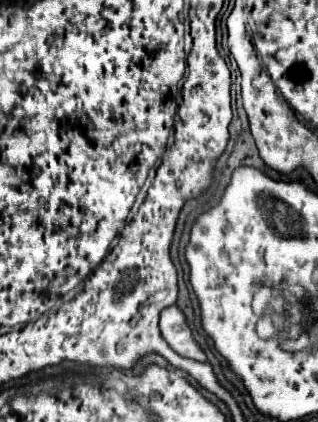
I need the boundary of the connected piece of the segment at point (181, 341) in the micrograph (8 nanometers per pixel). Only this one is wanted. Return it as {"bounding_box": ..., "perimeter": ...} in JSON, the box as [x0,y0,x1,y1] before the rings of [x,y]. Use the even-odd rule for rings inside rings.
{"bounding_box":[160,305,206,361],"perimeter":[[[172,305],[172,307],[162,311],[160,331],[162,331],[164,339],[168,341],[168,345],[176,353],[180,353],[182,357],[190,357],[190,359],[196,359],[196,361],[206,361],[206,353],[194,341],[192,331],[186,323],[186,315],[182,313],[182,309],[178,305]]]}

